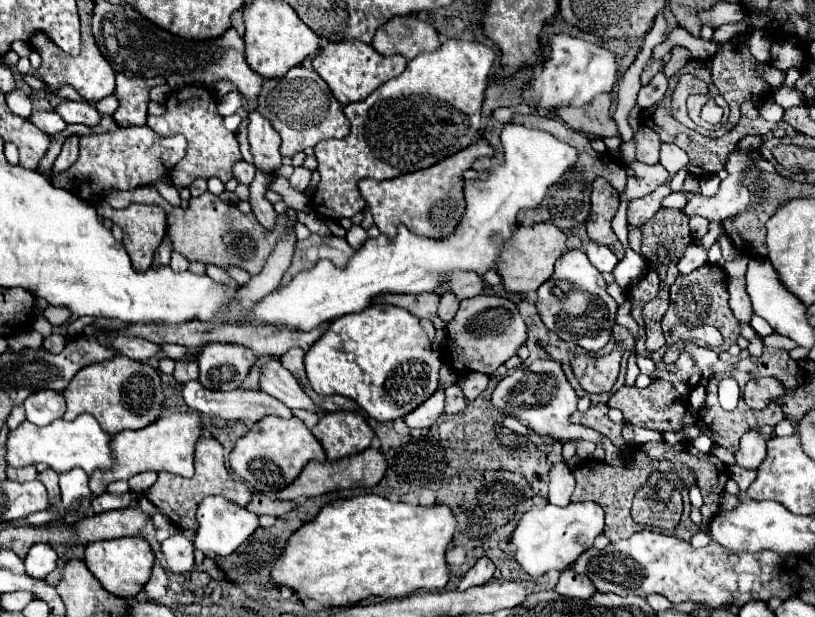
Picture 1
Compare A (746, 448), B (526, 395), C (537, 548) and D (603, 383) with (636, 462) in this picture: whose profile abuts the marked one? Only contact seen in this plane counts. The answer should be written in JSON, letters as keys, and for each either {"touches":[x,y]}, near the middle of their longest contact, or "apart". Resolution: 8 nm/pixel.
{"A":"apart","B":{"touches":[612,464]},"C":{"touches":[598,505]},"D":"apart"}

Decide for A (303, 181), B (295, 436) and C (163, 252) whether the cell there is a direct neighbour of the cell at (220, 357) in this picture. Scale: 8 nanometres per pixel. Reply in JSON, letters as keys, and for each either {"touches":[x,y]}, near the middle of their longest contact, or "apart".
{"A":"apart","B":"apart","C":"apart"}

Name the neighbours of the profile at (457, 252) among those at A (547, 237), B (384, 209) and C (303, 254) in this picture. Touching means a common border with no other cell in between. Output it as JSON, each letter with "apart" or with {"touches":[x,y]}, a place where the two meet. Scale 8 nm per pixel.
{"A":{"touches":[502,246]},"B":{"touches":[429,237]},"C":{"touches":[316,262]}}

